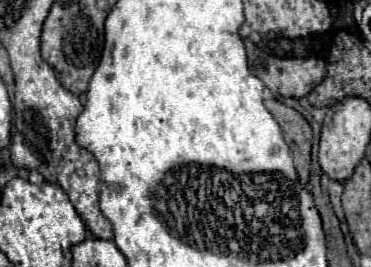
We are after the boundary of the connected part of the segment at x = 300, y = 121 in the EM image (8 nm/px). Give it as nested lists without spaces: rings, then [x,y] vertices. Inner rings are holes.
[[[266,100],[266,108],[278,120],[284,138],[294,154],[294,166],[302,184],[310,178],[310,144],[312,144],[312,128],[308,120],[296,112],[294,108],[284,106],[278,100]]]

